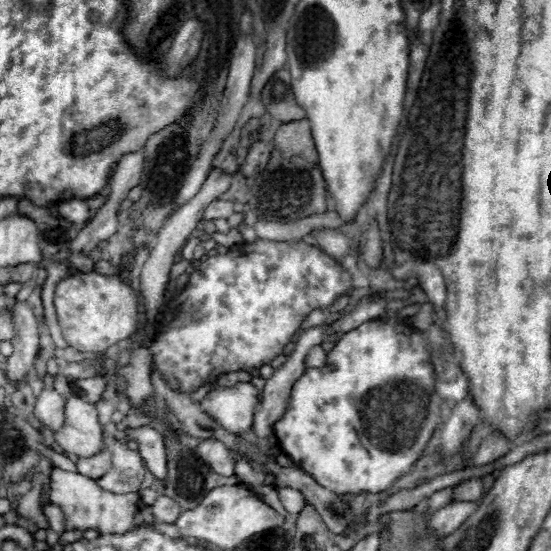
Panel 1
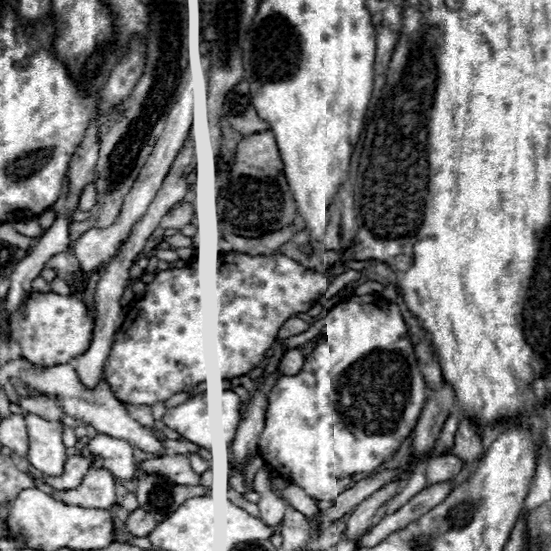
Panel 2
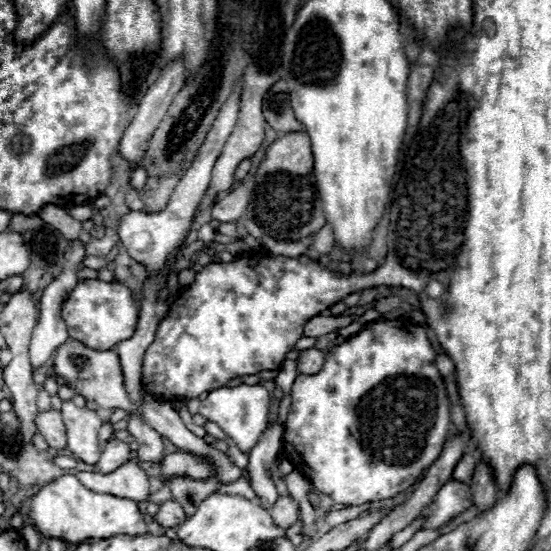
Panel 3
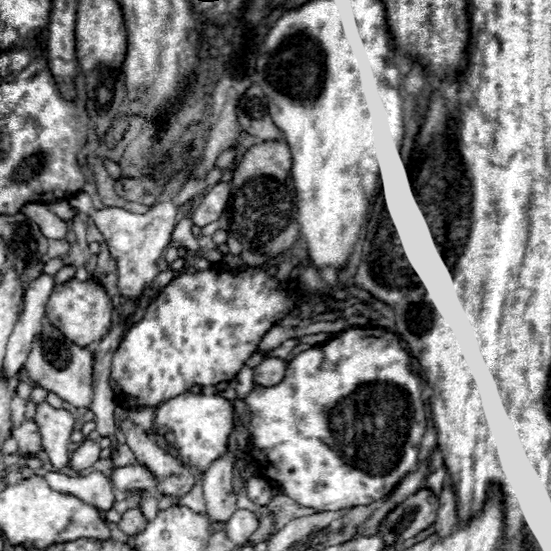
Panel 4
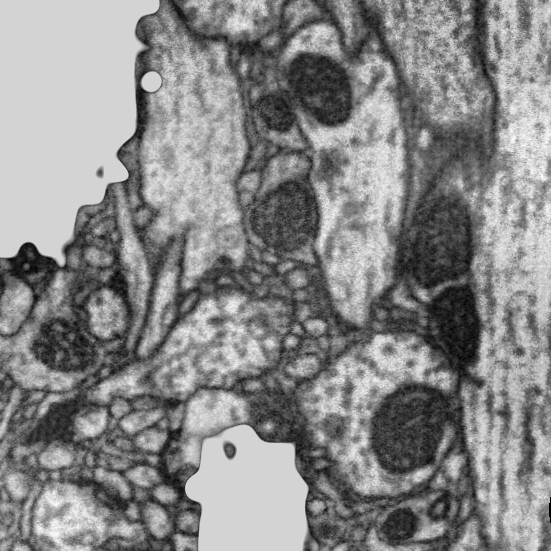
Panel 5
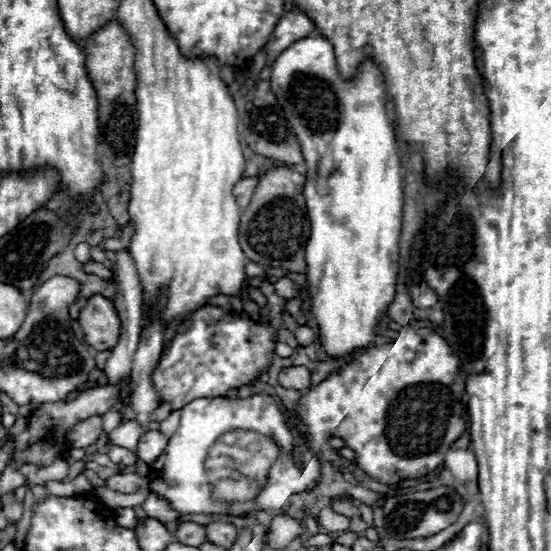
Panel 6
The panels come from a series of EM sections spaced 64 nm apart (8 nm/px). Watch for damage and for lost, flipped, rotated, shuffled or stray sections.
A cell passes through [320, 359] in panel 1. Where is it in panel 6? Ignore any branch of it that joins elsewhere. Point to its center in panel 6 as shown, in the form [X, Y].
[296, 378]

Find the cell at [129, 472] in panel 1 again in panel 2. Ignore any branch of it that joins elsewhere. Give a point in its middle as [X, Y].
[98, 490]

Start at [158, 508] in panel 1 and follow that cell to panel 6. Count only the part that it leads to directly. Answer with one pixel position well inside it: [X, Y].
[189, 534]

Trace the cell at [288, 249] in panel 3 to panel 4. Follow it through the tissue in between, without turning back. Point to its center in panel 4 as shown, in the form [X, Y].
[253, 260]

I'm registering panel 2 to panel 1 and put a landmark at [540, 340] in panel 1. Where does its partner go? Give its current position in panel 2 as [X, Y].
[508, 308]

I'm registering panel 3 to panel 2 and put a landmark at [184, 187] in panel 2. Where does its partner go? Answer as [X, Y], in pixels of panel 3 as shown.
[232, 179]

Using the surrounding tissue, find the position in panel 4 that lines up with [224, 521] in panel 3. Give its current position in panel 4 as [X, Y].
[180, 528]

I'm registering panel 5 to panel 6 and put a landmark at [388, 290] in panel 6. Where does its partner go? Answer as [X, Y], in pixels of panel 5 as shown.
[395, 280]

